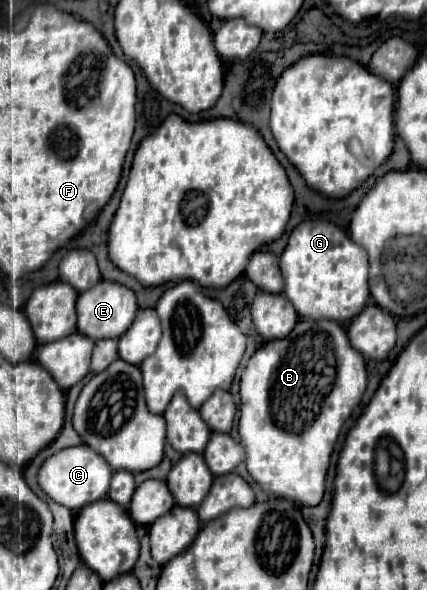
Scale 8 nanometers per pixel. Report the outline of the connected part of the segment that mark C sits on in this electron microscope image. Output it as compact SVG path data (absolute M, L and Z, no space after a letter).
M79 445L79 447L69 447L69 449L63 449L63 451L51 455L41 465L37 479L39 479L39 487L47 495L51 495L51 499L55 499L55 503L65 505L71 511L79 511L87 503L107 497L111 475L113 475L113 471L111 471L111 467L107 467L107 461L101 455L91 451L87 445Z

